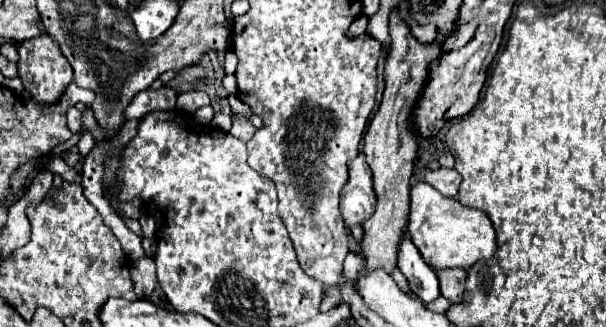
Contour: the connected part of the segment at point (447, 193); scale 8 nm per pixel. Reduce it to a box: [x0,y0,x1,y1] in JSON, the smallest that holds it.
[424,167,462,197]

